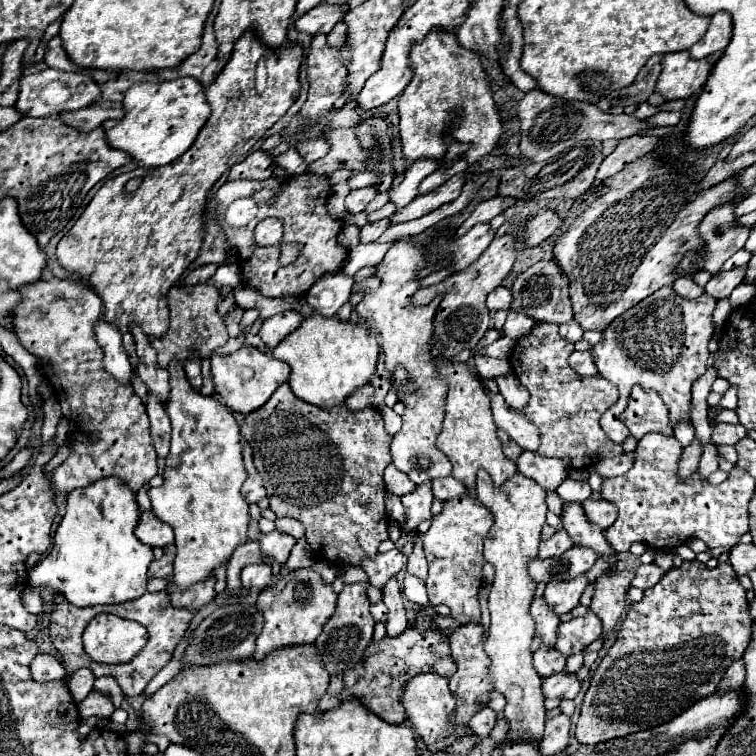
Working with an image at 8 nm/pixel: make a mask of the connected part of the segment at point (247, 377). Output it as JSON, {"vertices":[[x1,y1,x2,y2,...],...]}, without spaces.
{"vertices":[[241,347,239,351,231,355,213,355,211,357,211,377,213,377,213,389,215,395,219,395,225,405,235,411,249,415,253,409,259,409,269,401,269,397,275,393,275,389,289,379,289,367,287,363,261,353,253,347]]}

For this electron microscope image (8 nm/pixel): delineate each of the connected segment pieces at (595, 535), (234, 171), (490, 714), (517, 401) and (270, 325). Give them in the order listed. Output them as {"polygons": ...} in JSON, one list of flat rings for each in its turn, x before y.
{"polygons":[[[565,503,561,513,563,529,569,533,569,537,575,541,575,545,587,545,597,551,599,557,615,557,615,551,611,551,611,545,607,543,603,531,587,521,585,511,581,503]],[[255,151,231,167,229,179,267,179,273,175,273,159,265,151]],[[485,707,485,709,481,709,479,713,475,713,475,715,471,717,469,729,471,729,473,735,477,735,477,737,483,739,483,737,487,737,487,735,491,733,495,721,497,721,497,713,495,713,493,709]],[[499,375,493,377,499,385,499,393,505,397,507,405,511,405,517,411,523,411,523,407,527,405,527,389,523,389,523,385,519,383,519,379,515,375]],[[285,311,285,313,277,313,277,315,271,315,263,321,261,329,259,329,259,337,265,341,265,345,269,349,277,347,279,341,283,337,287,337,291,331,297,329,297,325,301,323,301,313,297,311]]]}

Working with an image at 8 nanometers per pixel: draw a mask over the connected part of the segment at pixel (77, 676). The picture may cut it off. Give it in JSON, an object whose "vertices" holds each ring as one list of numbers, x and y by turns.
{"vertices":[[79,669,67,677,67,691,75,703,81,703,93,689,93,673,89,669]]}

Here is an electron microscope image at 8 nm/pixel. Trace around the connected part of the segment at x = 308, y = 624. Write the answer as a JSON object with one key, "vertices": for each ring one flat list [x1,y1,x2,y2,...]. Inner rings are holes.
{"vertices":[[297,569,297,571,283,575,279,581,269,585,267,589,263,589,257,601,263,609,265,627,261,635,257,637,255,657,263,659,273,649,301,643,301,629,323,629,325,621,335,611,337,593,313,569]]}

